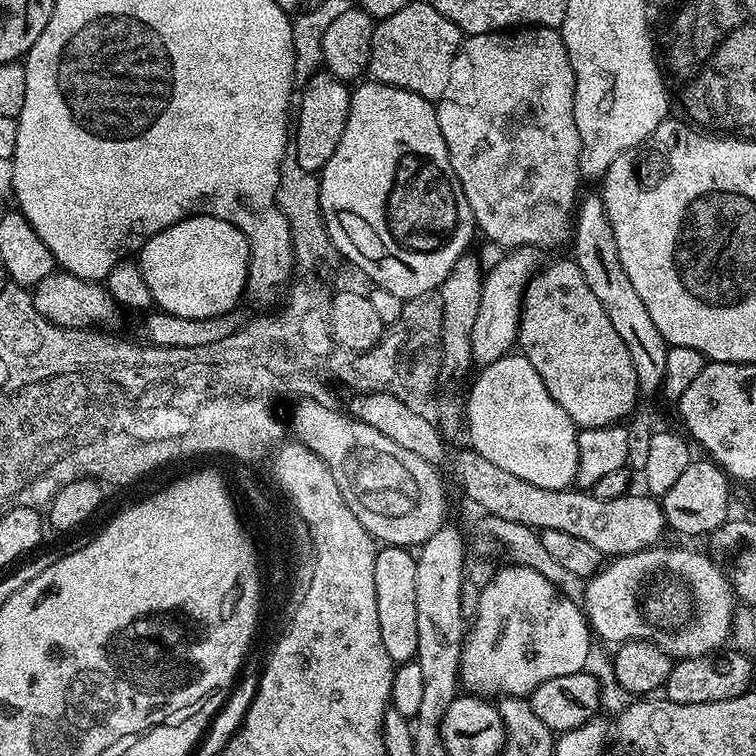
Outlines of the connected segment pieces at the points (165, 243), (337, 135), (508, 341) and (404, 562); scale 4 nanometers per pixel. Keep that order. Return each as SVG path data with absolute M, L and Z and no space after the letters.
M191 216L150 238L138 253L138 265L152 295L152 303L161 312L178 318L214 318L235 313L240 295L248 287L248 239L230 222L213 216Z
M318 70L309 80L303 81L301 88L304 89L301 92L299 89L298 107L294 112L294 142L298 146L296 161L302 170L319 173L326 162L330 162L330 154L334 154L342 138L342 130L346 130L352 94L345 81L331 76L326 70Z
M515 247L503 254L505 256L492 269L487 269L482 286L482 302L478 306L478 318L474 321L474 334L470 334L472 359L480 366L492 364L513 351L520 334L520 310L524 307L524 291L542 267L542 252L539 247Z
M384 546L377 551L376 561L374 562L374 594L378 594L378 630L382 633L382 643L386 645L386 654L390 654L393 665L399 666L415 661L416 651L418 650L418 610L414 606L414 602L418 593L414 591L414 566L416 565L416 557L409 549L393 548Z

